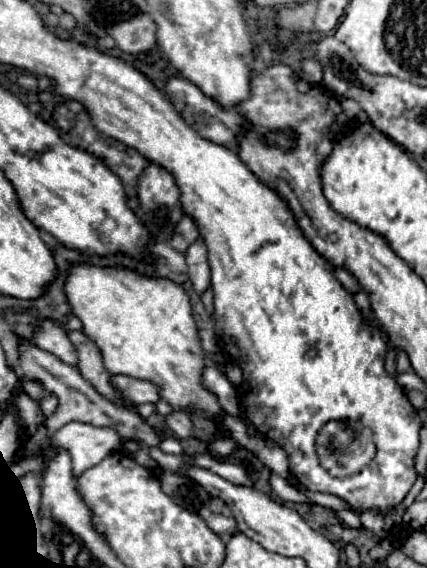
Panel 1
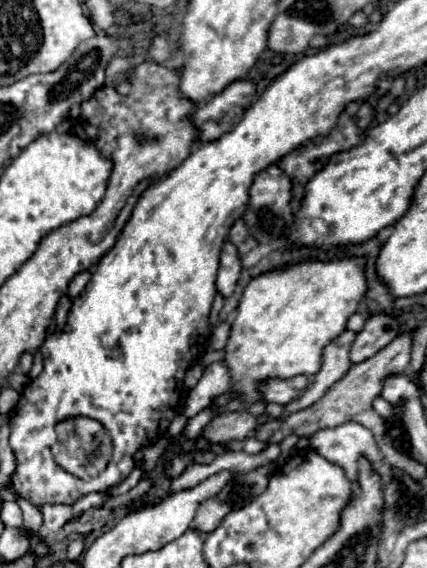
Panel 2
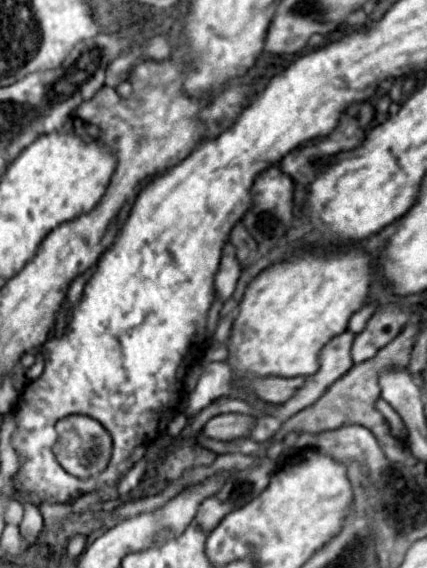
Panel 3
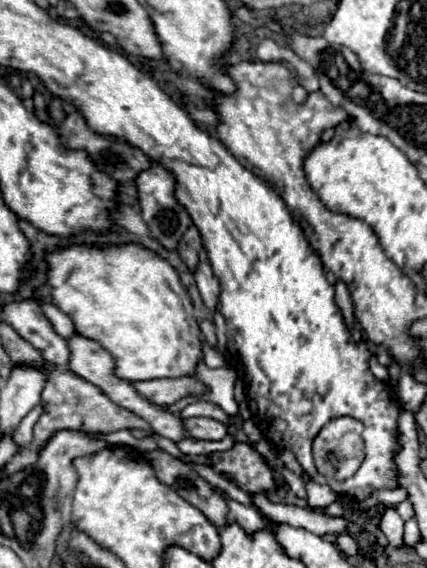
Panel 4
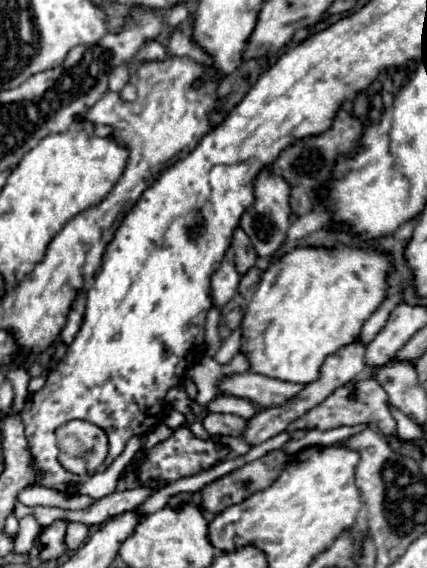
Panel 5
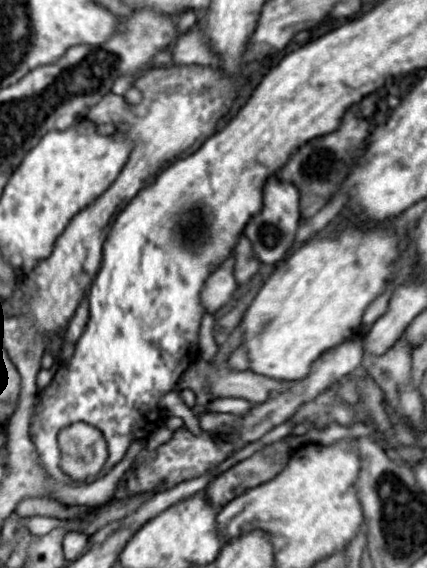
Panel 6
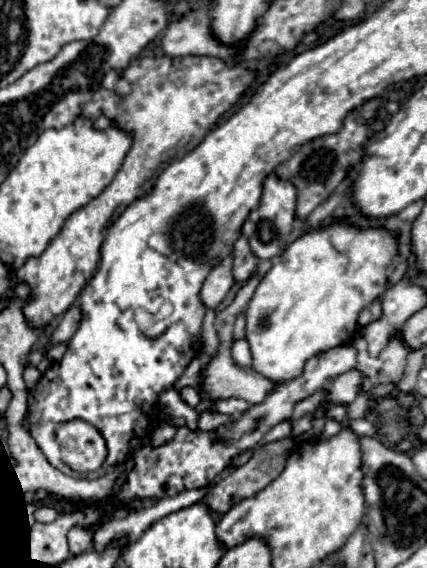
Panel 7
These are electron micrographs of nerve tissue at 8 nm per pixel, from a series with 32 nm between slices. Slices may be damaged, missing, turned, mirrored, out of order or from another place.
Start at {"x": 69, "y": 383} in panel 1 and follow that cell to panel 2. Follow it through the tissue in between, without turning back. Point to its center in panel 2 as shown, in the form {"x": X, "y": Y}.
{"x": 351, "y": 400}

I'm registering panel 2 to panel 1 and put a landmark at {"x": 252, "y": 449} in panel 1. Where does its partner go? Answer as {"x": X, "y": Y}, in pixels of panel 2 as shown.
{"x": 174, "y": 449}

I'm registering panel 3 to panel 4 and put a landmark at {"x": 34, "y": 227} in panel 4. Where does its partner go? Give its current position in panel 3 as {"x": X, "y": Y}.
{"x": 389, "y": 224}

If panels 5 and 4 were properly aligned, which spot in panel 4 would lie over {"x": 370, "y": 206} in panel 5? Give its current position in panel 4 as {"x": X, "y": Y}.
{"x": 56, "y": 200}

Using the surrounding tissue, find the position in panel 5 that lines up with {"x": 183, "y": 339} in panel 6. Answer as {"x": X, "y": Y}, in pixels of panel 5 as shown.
{"x": 187, "y": 333}

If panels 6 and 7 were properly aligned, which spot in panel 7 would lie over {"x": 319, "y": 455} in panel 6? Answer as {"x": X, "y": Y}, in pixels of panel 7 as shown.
{"x": 316, "y": 455}

